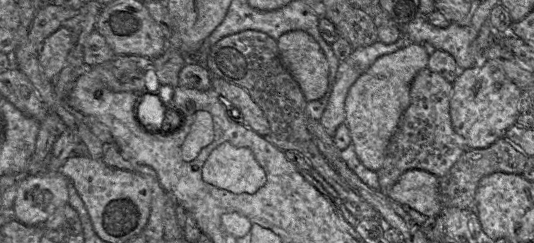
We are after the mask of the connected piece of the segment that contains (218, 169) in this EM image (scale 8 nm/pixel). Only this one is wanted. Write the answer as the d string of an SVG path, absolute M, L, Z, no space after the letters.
M225 143L203 166L203 180L233 194L254 194L266 184L266 173L248 148Z

